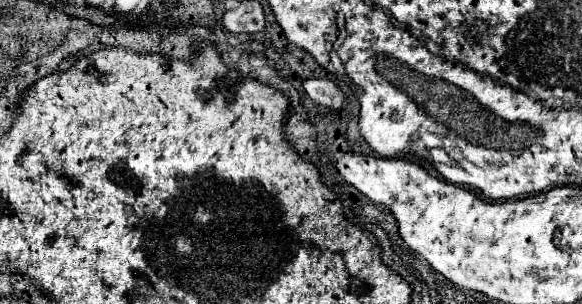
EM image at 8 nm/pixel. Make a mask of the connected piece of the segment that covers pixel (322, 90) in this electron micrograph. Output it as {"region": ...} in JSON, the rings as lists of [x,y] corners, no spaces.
{"region":[[[305,80],[303,88],[313,102],[335,110],[341,110],[346,104],[346,96],[331,82],[331,80]]]}

